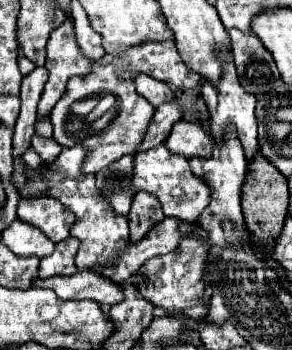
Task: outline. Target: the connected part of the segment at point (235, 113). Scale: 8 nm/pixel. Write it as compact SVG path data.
M227 59L227 71L223 71L223 79L219 79L219 87L211 87L211 83L203 83L201 85L201 95L203 95L203 99L205 99L207 107L209 107L209 113L211 113L211 129L215 133L217 143L221 143L225 125L227 123L233 123L237 127L239 141L241 141L241 145L245 149L247 161L251 161L253 155L259 149L259 143L257 143L257 121L255 121L255 95L247 93L241 87L241 83L237 79L237 73L235 73L235 65L231 63L231 59Z

